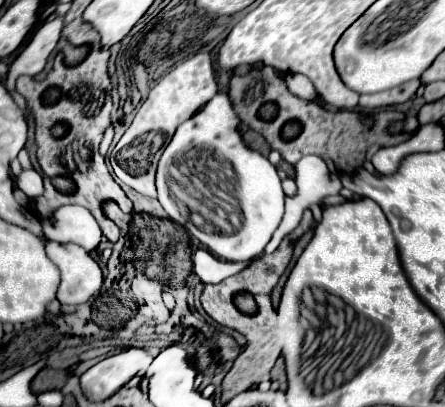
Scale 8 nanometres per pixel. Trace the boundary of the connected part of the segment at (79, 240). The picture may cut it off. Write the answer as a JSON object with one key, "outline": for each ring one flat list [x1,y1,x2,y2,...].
{"outline":[[75,204,59,206,53,212,53,218,41,218,41,226,43,226,43,234,49,240,61,244,73,242,83,246,87,252,95,250,103,238,101,228,93,218,93,214,87,208]]}

